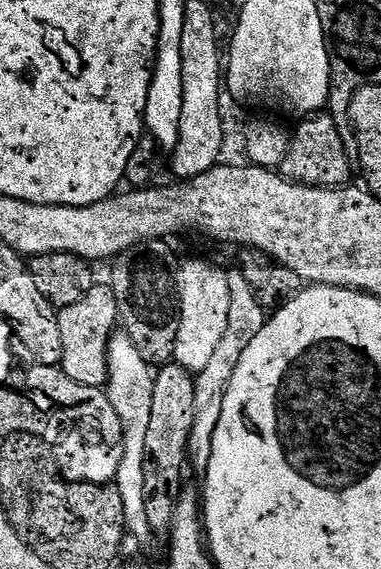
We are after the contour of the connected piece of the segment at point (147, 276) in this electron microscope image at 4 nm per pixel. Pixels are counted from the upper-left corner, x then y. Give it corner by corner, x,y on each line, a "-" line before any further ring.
164,239
144,240
116,257
111,287
117,299
120,327
135,342
135,350
150,366
164,366
173,360
181,321
181,300
177,297
176,271
179,256

